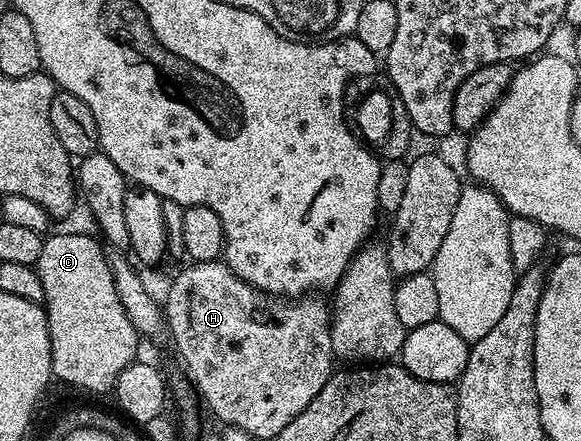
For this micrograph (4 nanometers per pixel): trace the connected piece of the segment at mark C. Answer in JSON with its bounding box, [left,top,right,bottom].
[36,234,138,394]

